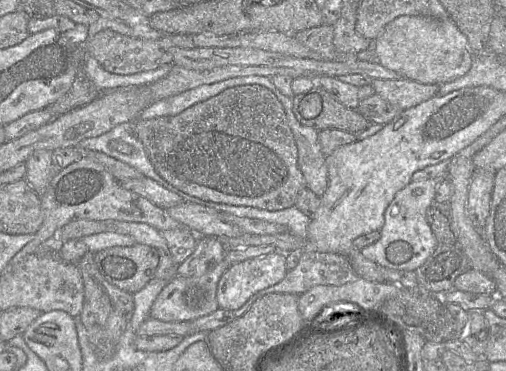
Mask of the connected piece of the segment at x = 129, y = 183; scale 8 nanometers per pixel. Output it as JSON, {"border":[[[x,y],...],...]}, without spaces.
{"border":[[[147,177],[120,181],[120,185],[124,189],[137,193],[166,210],[184,203],[184,200],[178,194],[167,190],[154,180]]]}

